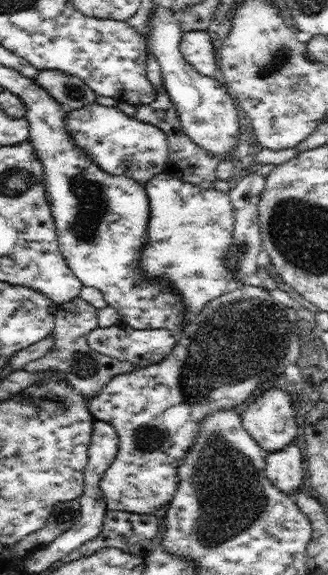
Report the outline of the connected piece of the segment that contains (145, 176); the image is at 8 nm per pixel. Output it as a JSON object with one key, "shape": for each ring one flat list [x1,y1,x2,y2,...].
{"shape":[[95,101,73,109,68,113,66,128,77,148,87,151,87,156,106,173,129,177,145,186,155,175,165,171,168,151,166,133,156,125,127,116,117,107]]}

